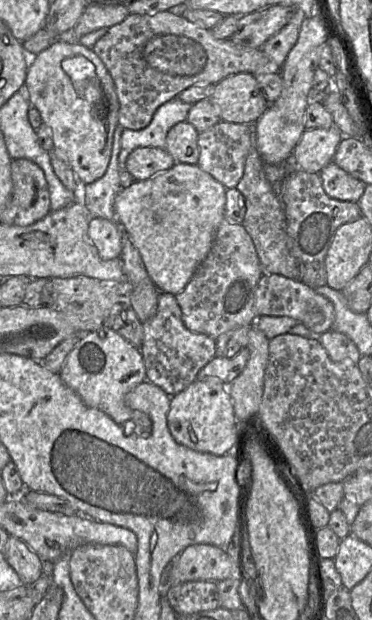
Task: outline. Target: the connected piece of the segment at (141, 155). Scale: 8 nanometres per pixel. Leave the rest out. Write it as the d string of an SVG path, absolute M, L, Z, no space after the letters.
M139 147L134 149L126 161L126 170L135 181L149 179L175 165L172 156L162 148Z

